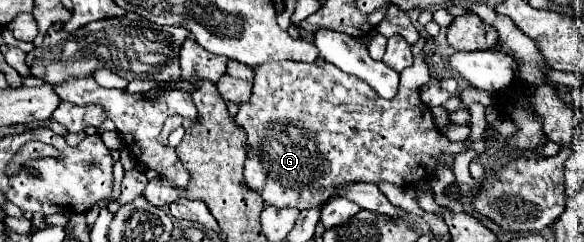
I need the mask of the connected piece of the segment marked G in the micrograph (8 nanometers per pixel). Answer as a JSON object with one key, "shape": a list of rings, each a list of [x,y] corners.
{"shape":[[[420,35],[418,42],[411,46],[411,50],[414,57],[414,63],[412,67],[406,68],[400,73],[400,86],[398,94],[392,98],[392,100],[384,100],[380,96],[376,96],[376,92],[360,78],[352,76],[352,74],[346,74],[342,72],[340,68],[336,68],[334,64],[326,62],[324,58],[318,58],[316,62],[310,62],[310,64],[304,64],[304,62],[268,62],[268,64],[262,64],[262,66],[256,66],[254,68],[254,88],[252,88],[252,98],[240,106],[234,122],[238,122],[238,126],[246,132],[246,146],[250,146],[250,158],[244,166],[244,182],[246,186],[250,186],[252,190],[256,190],[266,204],[272,204],[272,206],[278,206],[278,208],[298,208],[298,210],[306,210],[306,208],[314,208],[314,206],[320,206],[324,204],[326,200],[334,198],[334,190],[338,190],[340,186],[344,184],[350,184],[350,182],[392,182],[396,186],[402,186],[402,180],[406,184],[414,184],[422,178],[430,180],[434,178],[436,170],[440,166],[450,166],[452,168],[452,162],[456,158],[456,154],[460,152],[466,152],[470,148],[470,140],[464,140],[464,142],[450,142],[438,128],[436,124],[432,122],[432,116],[430,116],[430,108],[420,100],[418,96],[417,88],[420,85],[424,85],[429,80],[428,65],[424,56],[422,56],[422,46],[426,40]]]}

